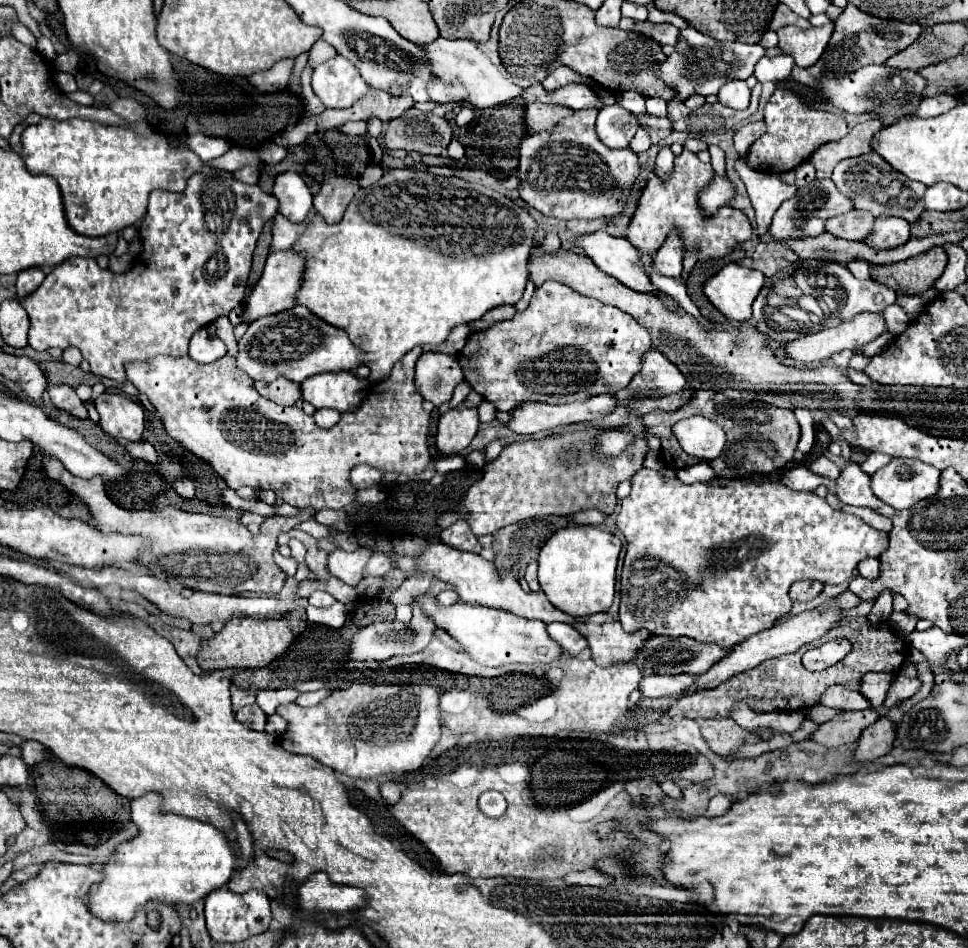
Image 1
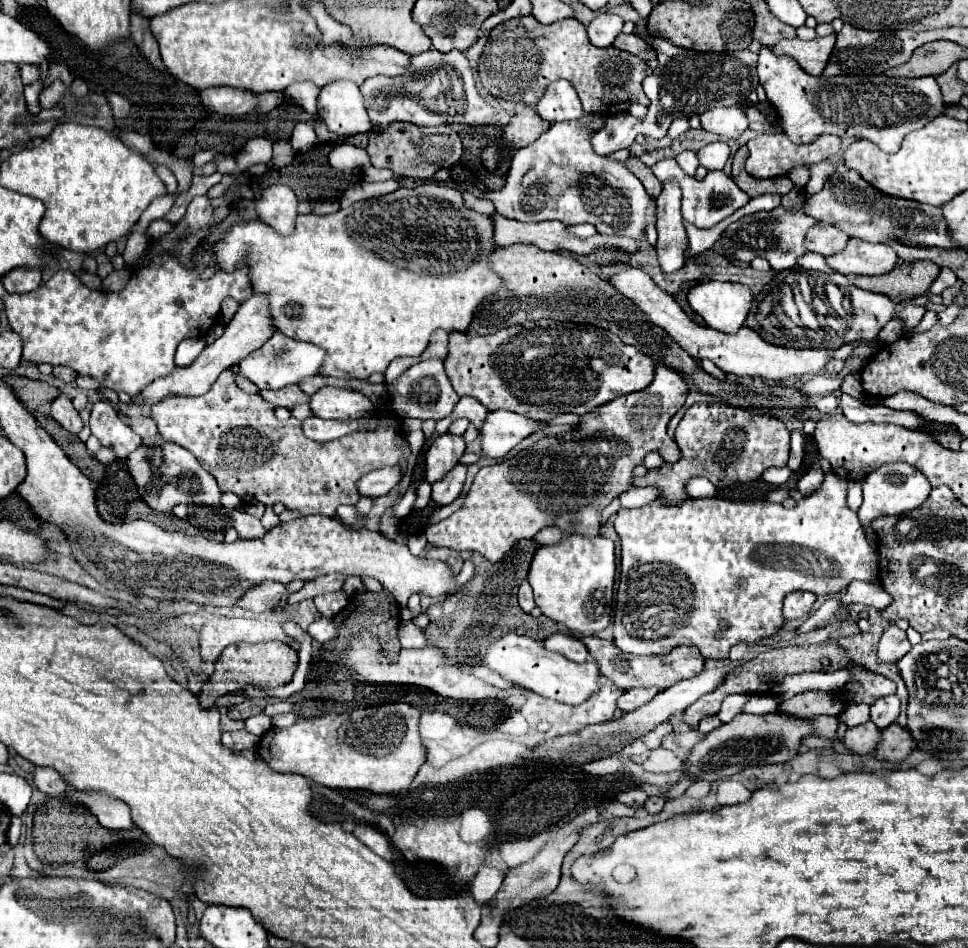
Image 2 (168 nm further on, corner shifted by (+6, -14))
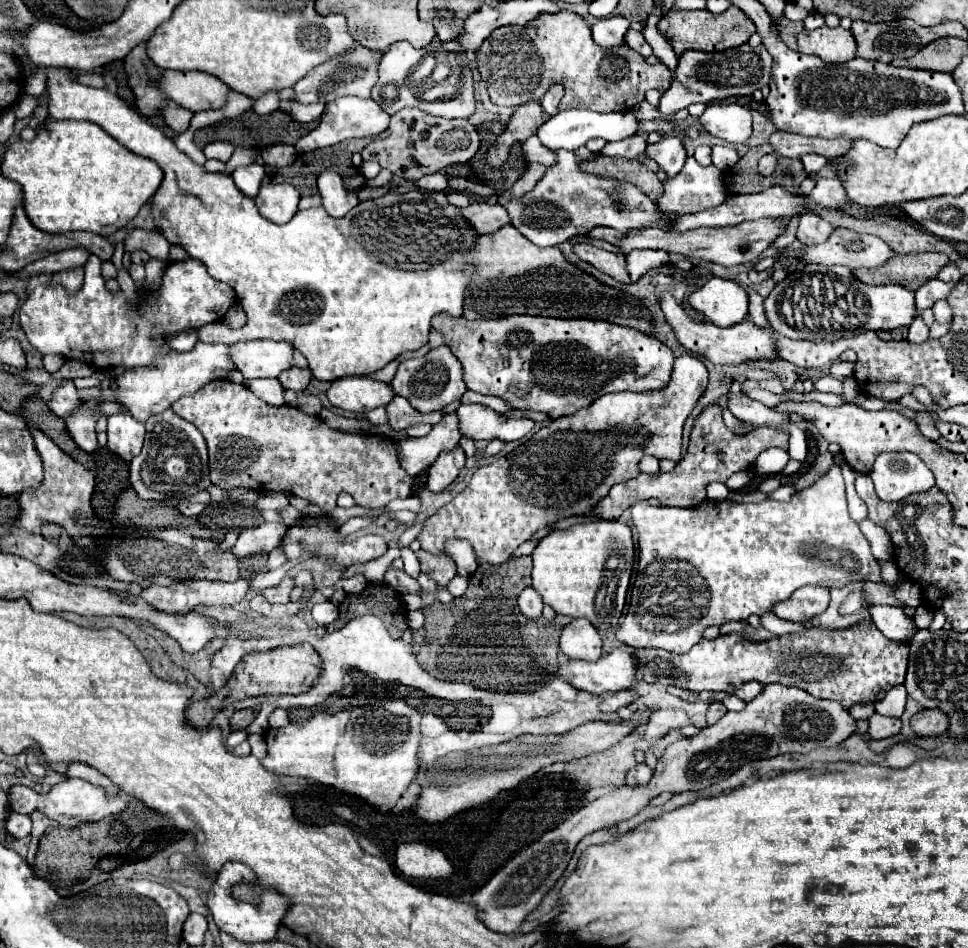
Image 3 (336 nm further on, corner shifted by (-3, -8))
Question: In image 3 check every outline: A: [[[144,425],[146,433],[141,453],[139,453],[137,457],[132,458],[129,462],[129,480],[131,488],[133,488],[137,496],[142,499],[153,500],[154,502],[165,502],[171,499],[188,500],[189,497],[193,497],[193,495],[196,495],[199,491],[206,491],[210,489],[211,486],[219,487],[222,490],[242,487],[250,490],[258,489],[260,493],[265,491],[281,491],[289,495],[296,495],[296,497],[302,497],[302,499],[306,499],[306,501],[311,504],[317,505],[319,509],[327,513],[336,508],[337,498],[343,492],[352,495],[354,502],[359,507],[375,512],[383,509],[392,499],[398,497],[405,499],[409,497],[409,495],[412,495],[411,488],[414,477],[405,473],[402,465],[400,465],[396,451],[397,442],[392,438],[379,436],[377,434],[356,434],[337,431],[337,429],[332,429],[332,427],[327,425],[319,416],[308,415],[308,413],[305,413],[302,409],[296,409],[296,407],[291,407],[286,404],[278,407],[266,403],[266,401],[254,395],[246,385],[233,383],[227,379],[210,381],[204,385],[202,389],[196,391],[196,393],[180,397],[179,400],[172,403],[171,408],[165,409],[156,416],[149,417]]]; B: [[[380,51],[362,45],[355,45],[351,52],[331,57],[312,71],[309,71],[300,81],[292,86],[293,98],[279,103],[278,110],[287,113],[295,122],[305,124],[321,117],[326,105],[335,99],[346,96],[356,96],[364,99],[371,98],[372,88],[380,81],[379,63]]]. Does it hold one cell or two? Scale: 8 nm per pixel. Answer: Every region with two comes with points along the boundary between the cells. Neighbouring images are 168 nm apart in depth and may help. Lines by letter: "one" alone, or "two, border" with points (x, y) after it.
A: two, border (170, 408), (185, 420), (191, 422), (201, 433), (206, 443), (208, 477), (212, 485)
B: two, border (292, 99), (304, 104), (314, 102), (324, 104)

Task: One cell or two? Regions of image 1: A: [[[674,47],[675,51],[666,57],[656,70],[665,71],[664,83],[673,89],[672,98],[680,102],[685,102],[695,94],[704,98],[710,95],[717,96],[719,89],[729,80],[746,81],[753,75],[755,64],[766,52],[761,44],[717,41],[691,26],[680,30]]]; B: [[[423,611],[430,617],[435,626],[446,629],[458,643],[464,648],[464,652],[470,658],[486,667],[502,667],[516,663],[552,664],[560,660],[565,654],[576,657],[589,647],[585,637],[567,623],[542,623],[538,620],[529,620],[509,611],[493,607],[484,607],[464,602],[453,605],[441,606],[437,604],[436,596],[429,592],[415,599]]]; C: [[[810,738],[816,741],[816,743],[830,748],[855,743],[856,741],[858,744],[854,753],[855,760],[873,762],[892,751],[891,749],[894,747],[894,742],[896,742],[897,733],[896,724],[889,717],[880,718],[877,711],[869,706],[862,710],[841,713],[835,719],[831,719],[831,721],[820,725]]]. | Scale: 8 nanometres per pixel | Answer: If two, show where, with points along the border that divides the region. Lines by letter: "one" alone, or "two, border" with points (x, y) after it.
A: one
B: two, border (546, 624), (546, 632), (565, 653)
C: two, border (880, 718), (875, 720), (861, 733), (858, 742)

